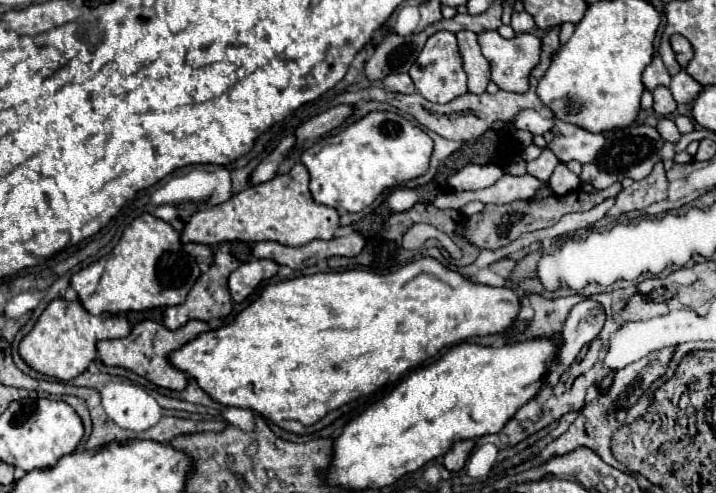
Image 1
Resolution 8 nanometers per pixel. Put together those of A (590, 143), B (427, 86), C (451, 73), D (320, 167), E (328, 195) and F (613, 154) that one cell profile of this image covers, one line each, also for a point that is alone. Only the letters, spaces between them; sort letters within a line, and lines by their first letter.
A
B C
D E
F

